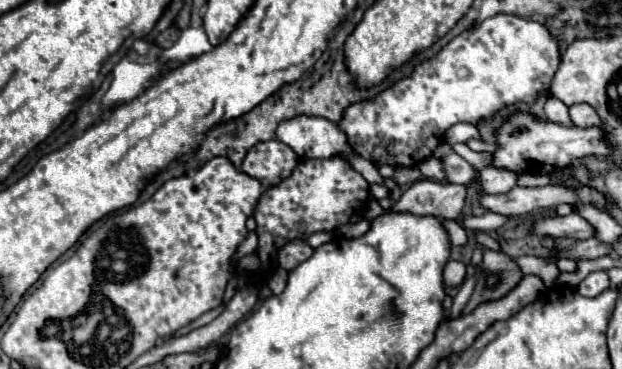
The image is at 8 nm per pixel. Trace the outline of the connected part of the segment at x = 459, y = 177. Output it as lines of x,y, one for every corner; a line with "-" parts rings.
442,141
436,147
434,155
442,161
443,169
446,173
446,181
449,183
467,184
470,181
470,177
478,175
478,171
474,171
472,165
466,159
462,159
460,155
454,153
454,149
446,141

